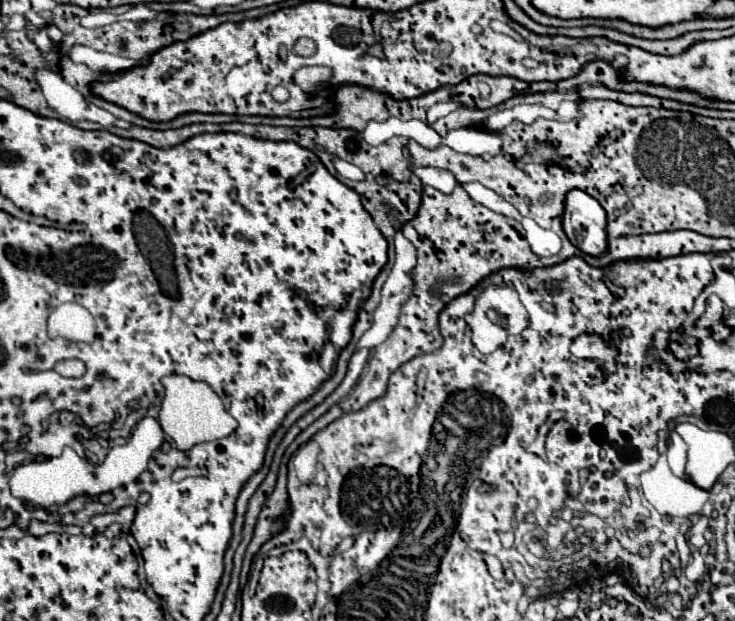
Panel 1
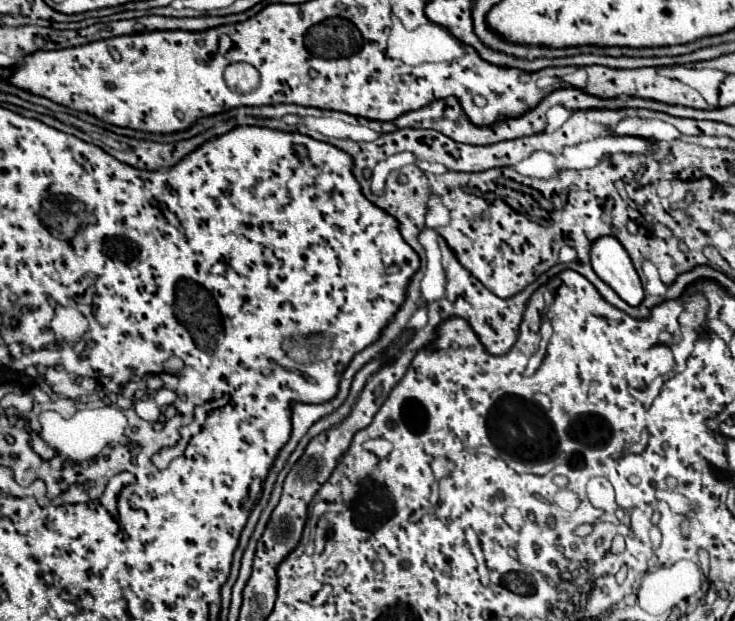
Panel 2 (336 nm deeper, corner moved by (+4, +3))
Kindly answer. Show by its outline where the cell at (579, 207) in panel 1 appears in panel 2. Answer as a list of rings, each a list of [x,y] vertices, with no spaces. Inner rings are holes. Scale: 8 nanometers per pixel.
[[[614,236],[594,240],[590,248],[590,262],[594,272],[630,306],[638,306],[644,298],[638,272],[630,262],[628,252]]]

